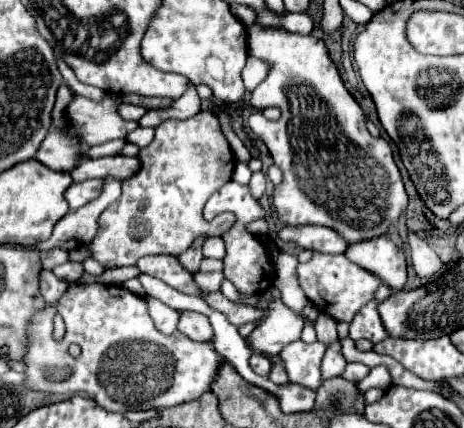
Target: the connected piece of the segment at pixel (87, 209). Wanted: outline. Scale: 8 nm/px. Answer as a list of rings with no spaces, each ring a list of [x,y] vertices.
[[[105,177],[103,179],[103,189],[101,195],[97,199],[93,199],[91,203],[83,205],[77,211],[69,211],[53,229],[53,235],[39,243],[37,249],[47,251],[47,249],[77,249],[81,245],[87,245],[89,241],[93,241],[93,237],[97,235],[97,219],[99,215],[119,199],[121,195],[121,181],[115,177]]]

